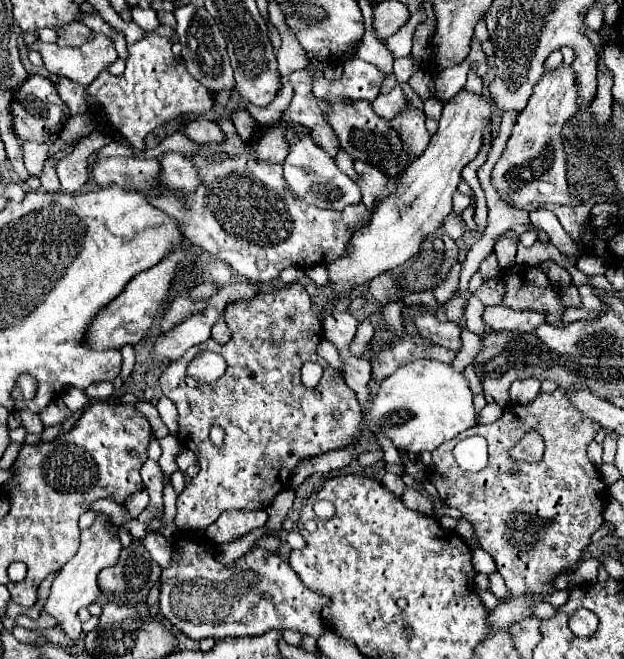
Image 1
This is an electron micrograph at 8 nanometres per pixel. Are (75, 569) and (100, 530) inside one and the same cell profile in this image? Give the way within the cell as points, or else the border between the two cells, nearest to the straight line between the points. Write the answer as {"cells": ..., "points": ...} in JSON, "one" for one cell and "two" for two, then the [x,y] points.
{"cells":"one","points":[[91,552]]}

